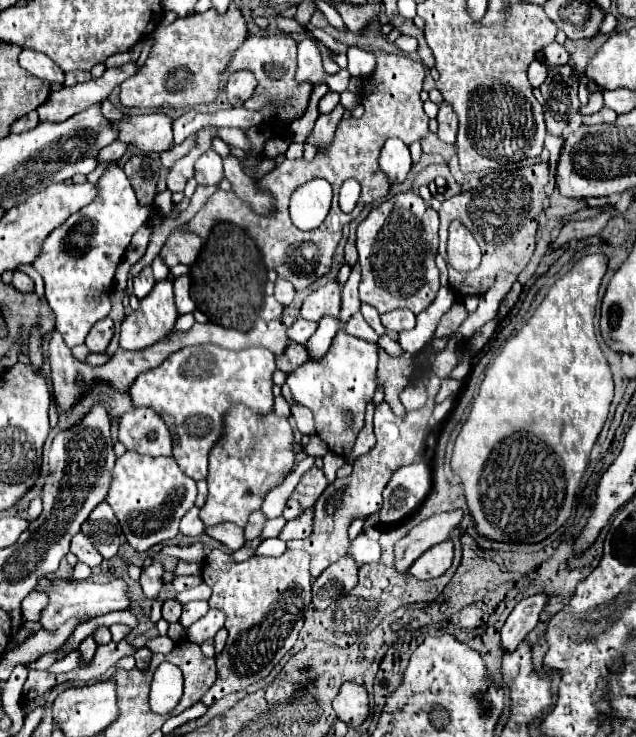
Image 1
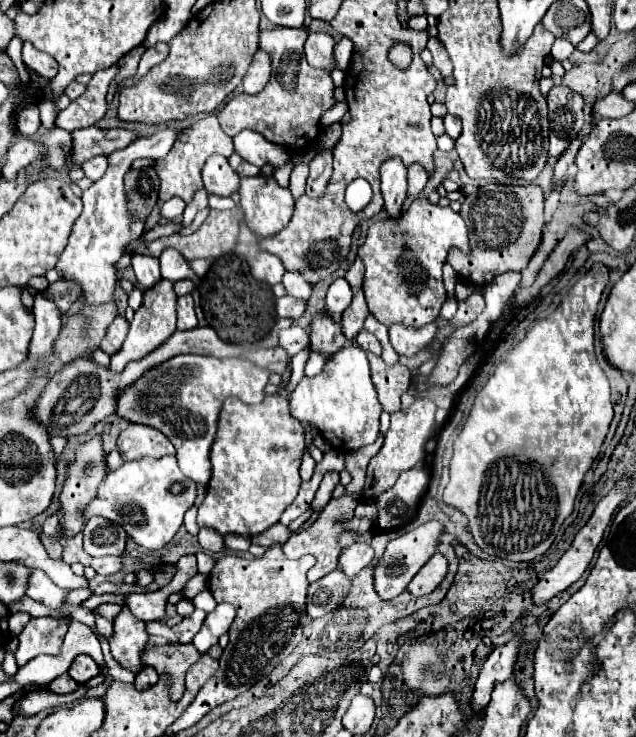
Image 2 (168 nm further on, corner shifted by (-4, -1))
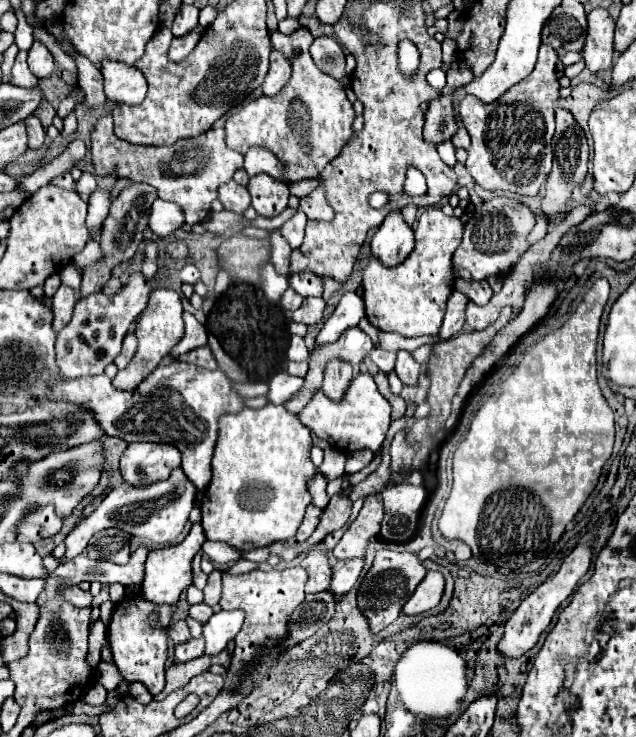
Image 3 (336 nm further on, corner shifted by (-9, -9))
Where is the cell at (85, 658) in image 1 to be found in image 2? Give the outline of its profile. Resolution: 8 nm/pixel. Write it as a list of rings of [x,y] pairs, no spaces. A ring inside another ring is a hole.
[[[79,654],[79,656],[73,660],[71,668],[69,668],[69,676],[71,676],[73,680],[81,682],[81,684],[85,684],[87,680],[91,680],[91,678],[97,676],[97,674],[99,674],[97,662],[93,662],[93,658],[87,656],[87,654]]]

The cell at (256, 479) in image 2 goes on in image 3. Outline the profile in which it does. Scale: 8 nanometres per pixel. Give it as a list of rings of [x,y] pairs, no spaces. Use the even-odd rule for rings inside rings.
[[[266,404],[256,410],[244,408],[242,412],[220,416],[218,442],[212,458],[212,480],[202,498],[202,528],[206,532],[206,538],[226,542],[240,552],[294,538],[298,526],[302,524],[306,508],[312,504],[308,482],[318,472],[318,468],[310,460],[310,448],[310,430],[284,406]]]

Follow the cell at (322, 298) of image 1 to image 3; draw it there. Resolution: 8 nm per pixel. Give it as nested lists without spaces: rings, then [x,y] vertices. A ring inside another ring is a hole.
[[[332,360],[324,372],[324,386],[322,392],[334,400],[340,402],[354,378],[354,368],[350,364],[344,364],[342,360]]]

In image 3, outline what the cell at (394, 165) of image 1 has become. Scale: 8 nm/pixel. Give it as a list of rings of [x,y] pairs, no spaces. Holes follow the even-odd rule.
[[[392,212],[372,238],[372,256],[386,268],[394,268],[414,250],[414,232],[406,226],[402,212]]]

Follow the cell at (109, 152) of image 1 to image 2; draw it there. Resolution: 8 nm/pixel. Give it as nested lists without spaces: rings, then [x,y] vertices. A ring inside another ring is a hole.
[[[101,154],[101,156],[95,156],[95,158],[87,160],[87,162],[83,162],[83,172],[85,172],[87,178],[91,178],[91,180],[99,180],[99,178],[105,174],[107,164],[109,164],[109,158]]]

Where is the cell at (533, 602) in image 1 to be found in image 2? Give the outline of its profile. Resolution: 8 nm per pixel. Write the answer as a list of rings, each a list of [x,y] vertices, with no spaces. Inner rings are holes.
[[[513,638],[507,644],[495,648],[489,654],[489,658],[485,660],[485,664],[483,664],[483,668],[479,672],[477,684],[475,684],[473,700],[471,700],[471,706],[477,712],[489,704],[491,692],[493,692],[495,684],[507,680],[515,672],[515,662],[517,662],[519,646],[521,646],[521,642],[517,638]]]

